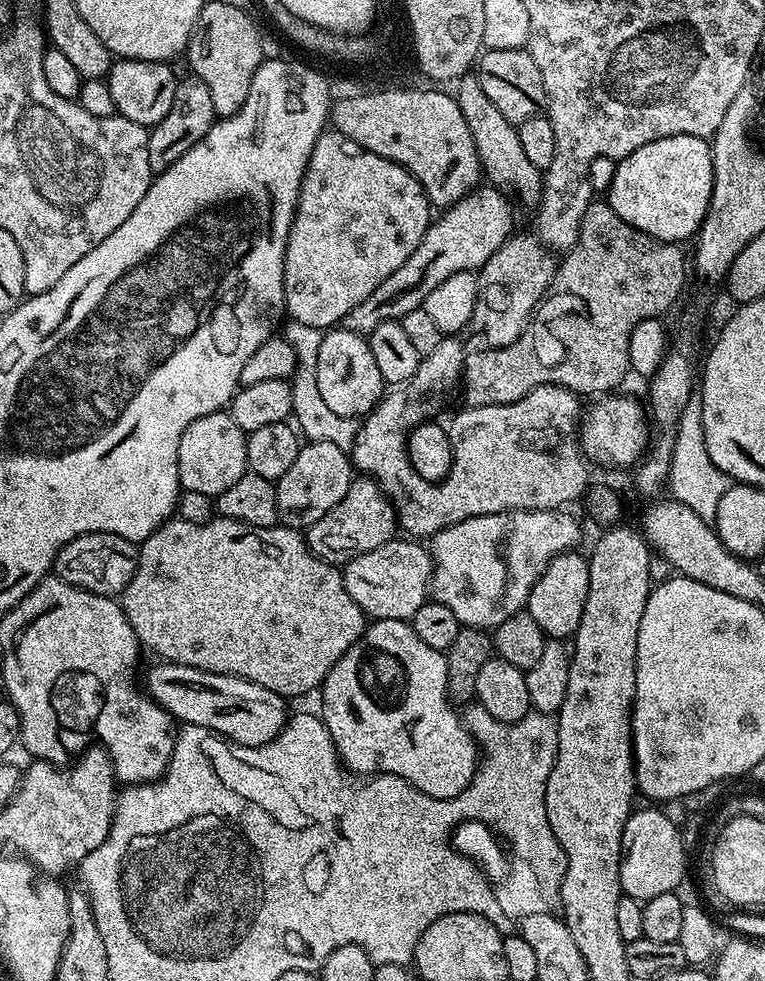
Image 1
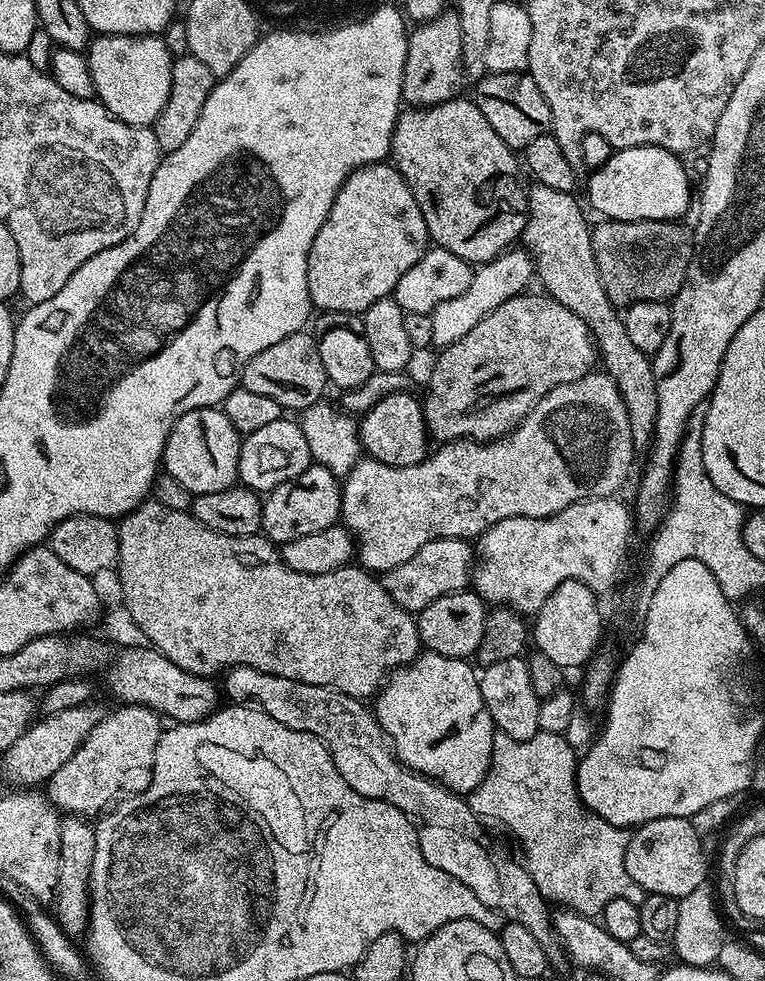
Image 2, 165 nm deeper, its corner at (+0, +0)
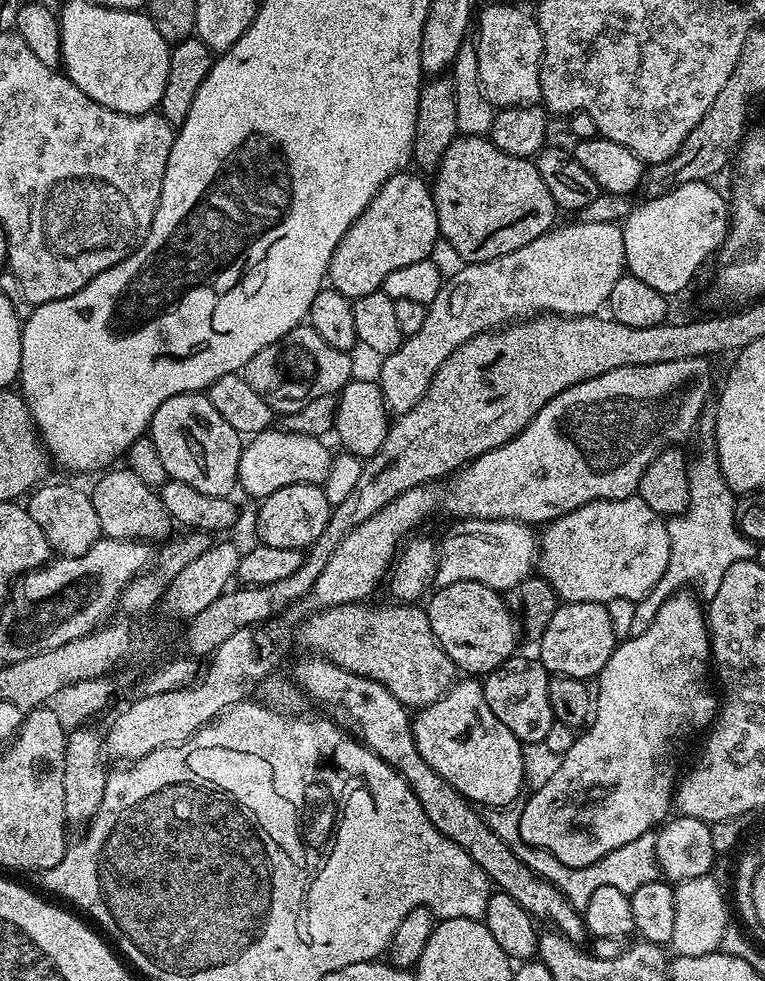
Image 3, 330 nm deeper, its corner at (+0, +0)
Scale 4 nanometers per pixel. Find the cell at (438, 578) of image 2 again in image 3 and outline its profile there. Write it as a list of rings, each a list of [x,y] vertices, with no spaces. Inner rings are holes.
[[[457,519],[453,524],[456,525],[438,540],[435,583],[439,587],[445,588],[454,582],[482,582],[482,586],[490,586],[503,594],[510,586],[518,586],[518,582],[533,575],[538,564],[538,536],[529,525],[518,520],[461,519]]]

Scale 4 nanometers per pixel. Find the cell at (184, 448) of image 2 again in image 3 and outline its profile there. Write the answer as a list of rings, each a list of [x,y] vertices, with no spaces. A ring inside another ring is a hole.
[[[204,392],[174,394],[174,398],[166,398],[166,402],[162,402],[158,410],[154,410],[150,435],[154,446],[158,446],[158,454],[162,457],[162,466],[166,466],[169,480],[186,482],[186,486],[194,486],[194,490],[202,494],[231,497],[232,491],[237,491],[242,437],[234,430],[234,426],[229,426],[222,419],[218,410],[214,410],[214,405]]]

